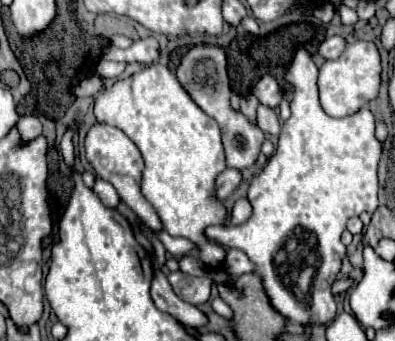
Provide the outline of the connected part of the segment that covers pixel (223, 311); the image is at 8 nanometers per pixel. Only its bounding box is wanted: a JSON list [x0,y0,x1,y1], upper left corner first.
[211,296,232,321]

